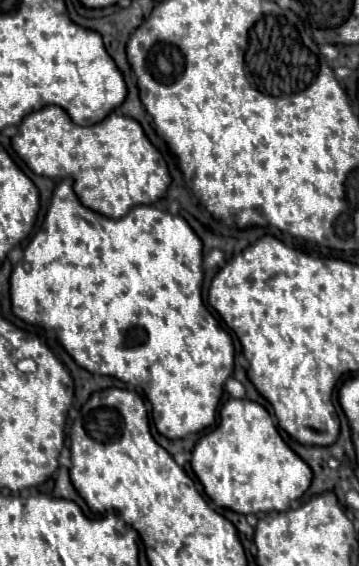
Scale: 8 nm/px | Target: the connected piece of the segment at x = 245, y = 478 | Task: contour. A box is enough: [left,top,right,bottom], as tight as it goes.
[191,399,313,515]

